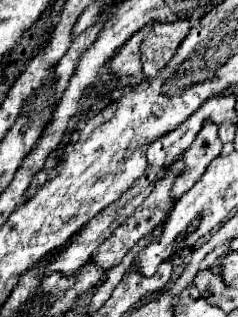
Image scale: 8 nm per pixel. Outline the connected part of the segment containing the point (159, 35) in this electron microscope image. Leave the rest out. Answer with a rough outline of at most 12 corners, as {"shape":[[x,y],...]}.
{"shape":[[158,23],[142,43],[146,77],[168,65],[190,23]]}

